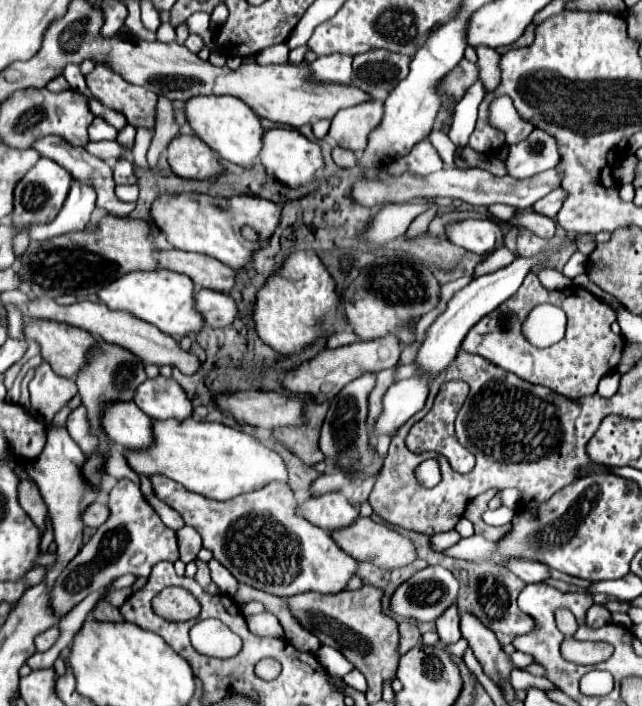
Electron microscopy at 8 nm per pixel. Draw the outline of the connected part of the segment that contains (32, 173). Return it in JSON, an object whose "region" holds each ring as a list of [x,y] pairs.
{"region":[[[41,158],[25,176],[23,180],[17,184],[15,188],[15,204],[13,204],[13,226],[19,234],[13,236],[13,242],[15,242],[15,254],[19,256],[27,244],[29,244],[29,234],[27,234],[27,228],[31,224],[43,224],[43,222],[51,222],[57,214],[59,214],[59,208],[63,206],[67,194],[69,194],[69,188],[71,188],[71,174],[59,166],[57,162],[49,160],[49,158]]]}

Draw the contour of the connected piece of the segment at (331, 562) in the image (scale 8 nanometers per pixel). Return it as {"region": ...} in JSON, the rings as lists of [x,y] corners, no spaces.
{"region":[[[151,476],[151,484],[157,498],[177,510],[185,524],[201,534],[203,546],[209,548],[239,582],[257,590],[281,598],[301,592],[339,594],[357,572],[357,560],[347,556],[327,530],[295,516],[297,500],[287,482],[275,480],[261,490],[239,494],[225,502],[189,492],[165,476]]]}

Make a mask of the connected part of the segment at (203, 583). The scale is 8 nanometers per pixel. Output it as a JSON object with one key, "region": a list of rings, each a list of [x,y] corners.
{"region":[[[195,560],[195,564],[197,564],[197,574],[195,574],[197,584],[199,584],[205,592],[209,592],[209,594],[217,594],[219,588],[217,588],[217,584],[211,580],[211,574],[209,574],[207,564],[201,562],[201,560]]]}

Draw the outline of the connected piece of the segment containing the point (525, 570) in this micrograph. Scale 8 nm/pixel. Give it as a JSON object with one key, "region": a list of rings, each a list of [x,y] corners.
{"region":[[[509,560],[507,568],[517,574],[525,584],[541,584],[541,582],[547,582],[551,578],[549,574],[549,568],[539,564],[539,562],[517,562],[515,560]]]}

